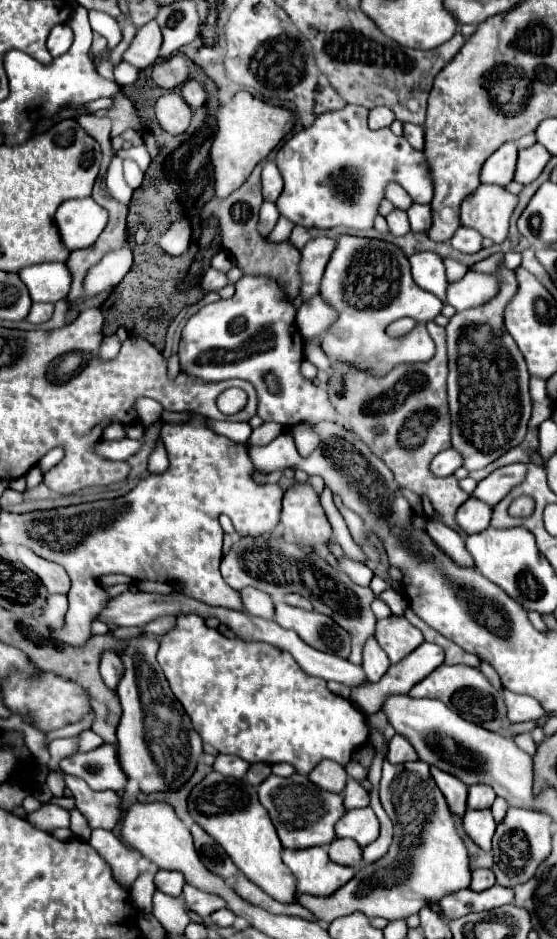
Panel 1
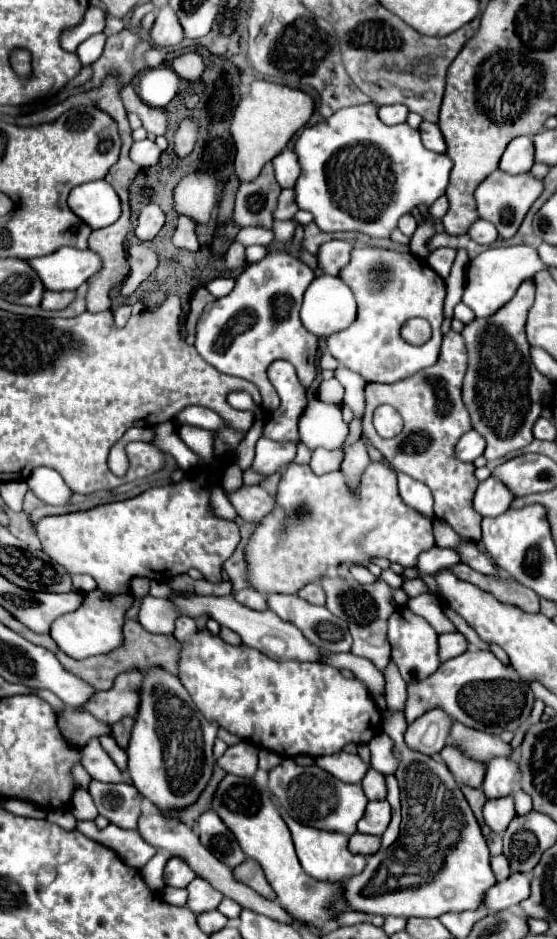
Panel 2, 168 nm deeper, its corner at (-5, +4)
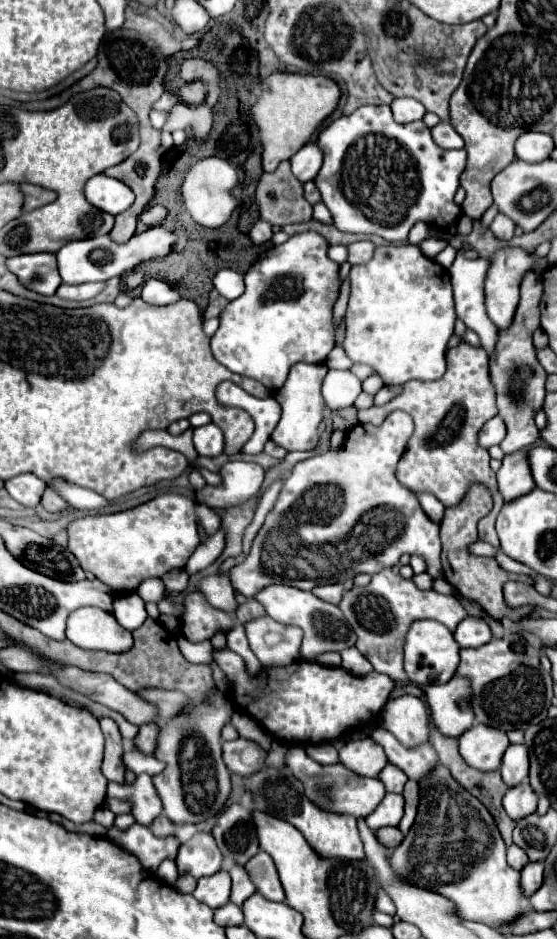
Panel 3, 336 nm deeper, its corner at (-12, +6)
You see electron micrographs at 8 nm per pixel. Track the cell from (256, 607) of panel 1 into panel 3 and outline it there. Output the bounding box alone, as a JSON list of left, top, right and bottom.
[237,599,265,623]

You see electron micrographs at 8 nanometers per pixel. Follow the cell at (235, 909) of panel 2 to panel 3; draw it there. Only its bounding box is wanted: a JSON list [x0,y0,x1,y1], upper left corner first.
[229,867,255,905]

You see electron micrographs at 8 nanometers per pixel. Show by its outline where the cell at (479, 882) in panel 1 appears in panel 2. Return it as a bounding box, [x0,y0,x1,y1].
[492,855,510,881]

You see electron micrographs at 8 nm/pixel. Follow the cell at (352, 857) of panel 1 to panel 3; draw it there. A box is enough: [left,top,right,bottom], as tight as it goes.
[375,827,403,849]

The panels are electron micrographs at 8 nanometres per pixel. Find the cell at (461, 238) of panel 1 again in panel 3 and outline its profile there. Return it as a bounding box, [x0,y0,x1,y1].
[489,213,515,241]

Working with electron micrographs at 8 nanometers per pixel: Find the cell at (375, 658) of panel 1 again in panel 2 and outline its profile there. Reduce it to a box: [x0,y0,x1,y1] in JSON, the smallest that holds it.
[384,661,408,711]

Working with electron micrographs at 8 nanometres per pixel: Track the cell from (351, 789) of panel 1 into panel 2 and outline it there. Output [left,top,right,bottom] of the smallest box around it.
[362,769,386,801]

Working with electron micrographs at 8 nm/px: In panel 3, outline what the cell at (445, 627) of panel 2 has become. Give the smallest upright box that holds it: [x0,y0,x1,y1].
[339,569,467,681]

